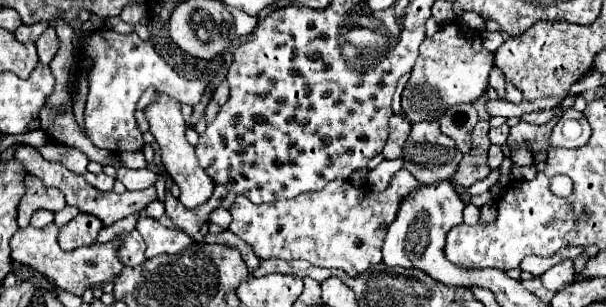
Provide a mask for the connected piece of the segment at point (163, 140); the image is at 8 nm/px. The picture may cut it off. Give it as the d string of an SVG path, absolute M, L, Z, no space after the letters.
M158 93L154 97L154 101L144 109L146 119L150 123L150 133L154 135L156 143L160 145L162 151L162 163L166 167L166 171L170 173L170 177L174 179L174 183L180 187L180 201L184 203L184 207L194 209L206 201L210 201L212 193L214 193L214 181L204 173L204 169L196 163L196 155L194 155L194 147L186 141L184 137L184 129L186 129L186 121L182 117L180 111L180 101L168 97L166 93Z

